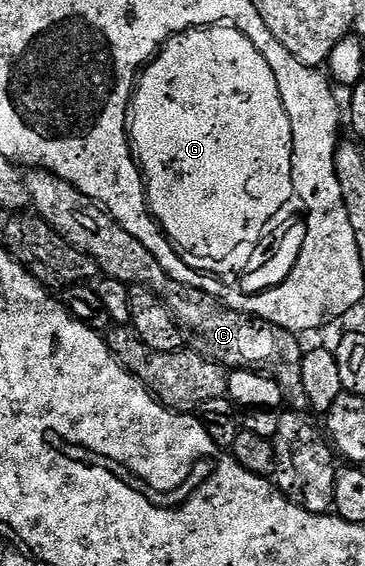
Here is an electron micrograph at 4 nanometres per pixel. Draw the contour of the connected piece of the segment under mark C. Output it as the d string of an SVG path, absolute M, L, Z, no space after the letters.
M36 169L27 176L28 197L35 214L53 227L67 243L89 255L101 272L114 281L139 285L160 296L180 326L180 334L191 350L204 359L238 371L257 371L274 380L284 391L287 406L301 413L309 410L308 398L302 389L302 361L306 354L295 334L274 324L253 318L243 311L233 311L228 305L196 287L170 278L154 261L150 249L117 223L100 204L83 195L74 185L62 181L51 171Z

